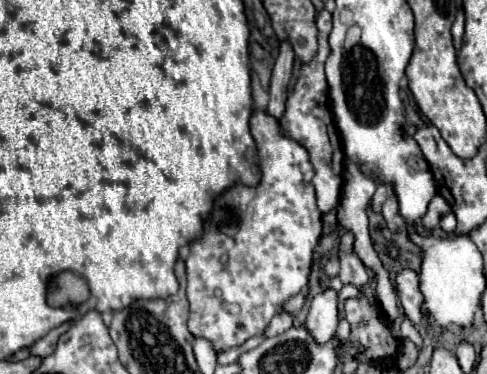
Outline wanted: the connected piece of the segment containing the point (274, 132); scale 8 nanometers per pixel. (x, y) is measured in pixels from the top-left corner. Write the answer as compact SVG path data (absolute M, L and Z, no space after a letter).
M266 112L252 114L250 130L257 147L260 184L256 188L236 184L218 196L210 218L204 222L202 238L190 244L190 254L186 258L186 294L190 302L188 330L196 338L206 338L216 354L238 348L252 336L262 336L270 320L284 312L284 302L308 286L312 248L322 234L322 214L316 206L314 186L310 184L314 172L306 148L284 138L278 120Z

